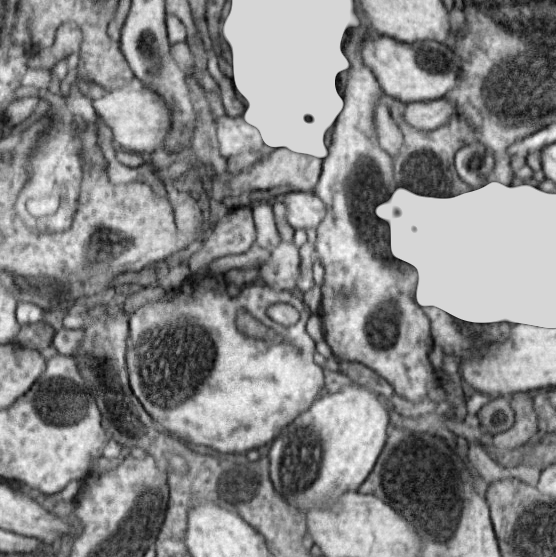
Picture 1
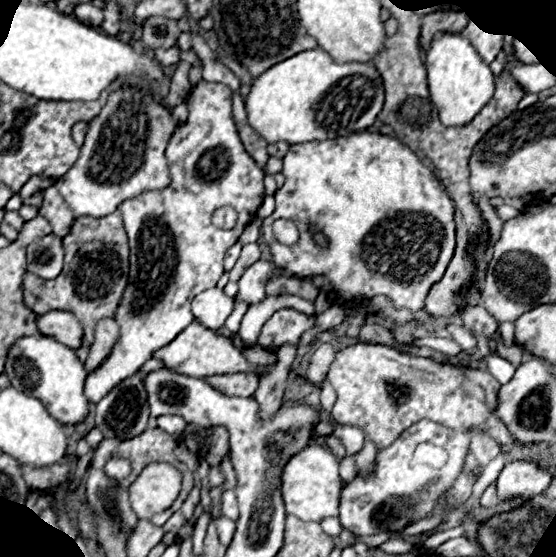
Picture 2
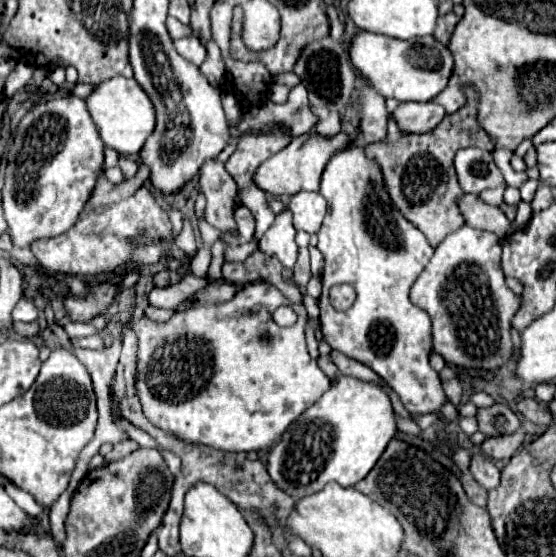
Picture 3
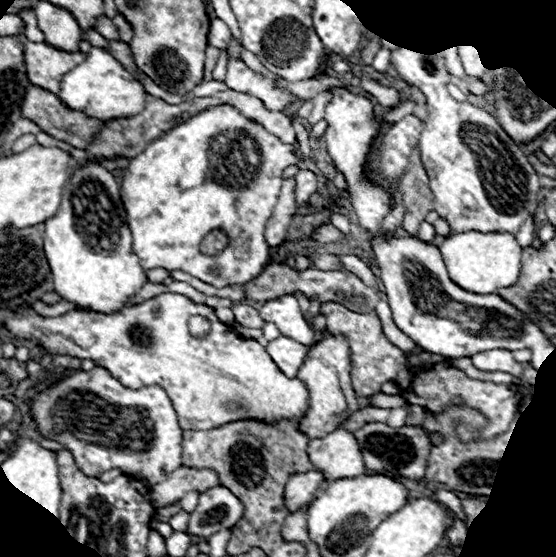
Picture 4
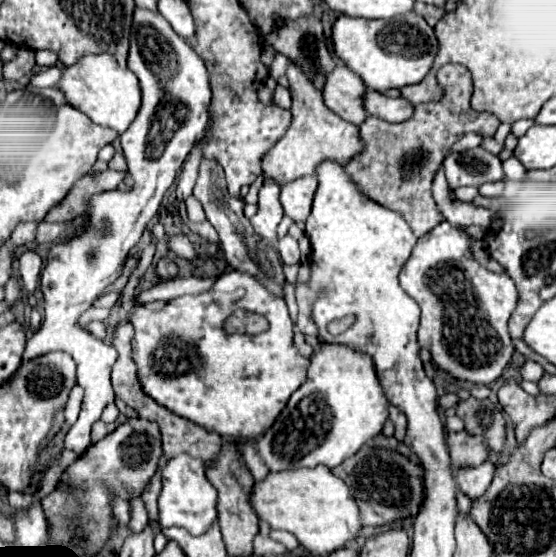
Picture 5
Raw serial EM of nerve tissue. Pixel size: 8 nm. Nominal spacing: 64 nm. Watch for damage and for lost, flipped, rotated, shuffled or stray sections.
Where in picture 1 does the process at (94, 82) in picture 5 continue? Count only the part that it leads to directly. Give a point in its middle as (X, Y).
(140, 119)

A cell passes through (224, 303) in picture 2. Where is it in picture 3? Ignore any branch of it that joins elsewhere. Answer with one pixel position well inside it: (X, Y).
(308, 210)

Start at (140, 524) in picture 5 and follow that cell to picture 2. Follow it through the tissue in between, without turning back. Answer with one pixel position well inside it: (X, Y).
(535, 77)

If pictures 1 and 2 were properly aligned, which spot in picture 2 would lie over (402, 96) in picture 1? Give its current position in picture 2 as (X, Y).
(69, 355)

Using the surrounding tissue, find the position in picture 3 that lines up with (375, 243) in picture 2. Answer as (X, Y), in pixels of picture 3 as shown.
(202, 353)

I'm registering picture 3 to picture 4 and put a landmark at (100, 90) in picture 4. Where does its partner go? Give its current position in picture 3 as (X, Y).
(210, 520)

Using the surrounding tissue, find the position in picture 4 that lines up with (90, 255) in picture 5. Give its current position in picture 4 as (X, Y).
(361, 152)

